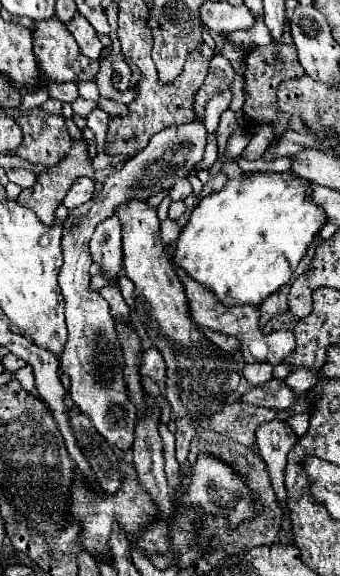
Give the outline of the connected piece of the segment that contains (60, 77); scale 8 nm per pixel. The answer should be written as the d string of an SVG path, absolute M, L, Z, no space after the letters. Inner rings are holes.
M50 18L46 22L36 22L36 32L34 32L34 54L38 58L40 68L46 74L46 82L88 82L94 80L98 74L101 59L90 60L84 54L80 54L80 48L76 46L76 40L68 34L68 28L60 24L60 20Z

